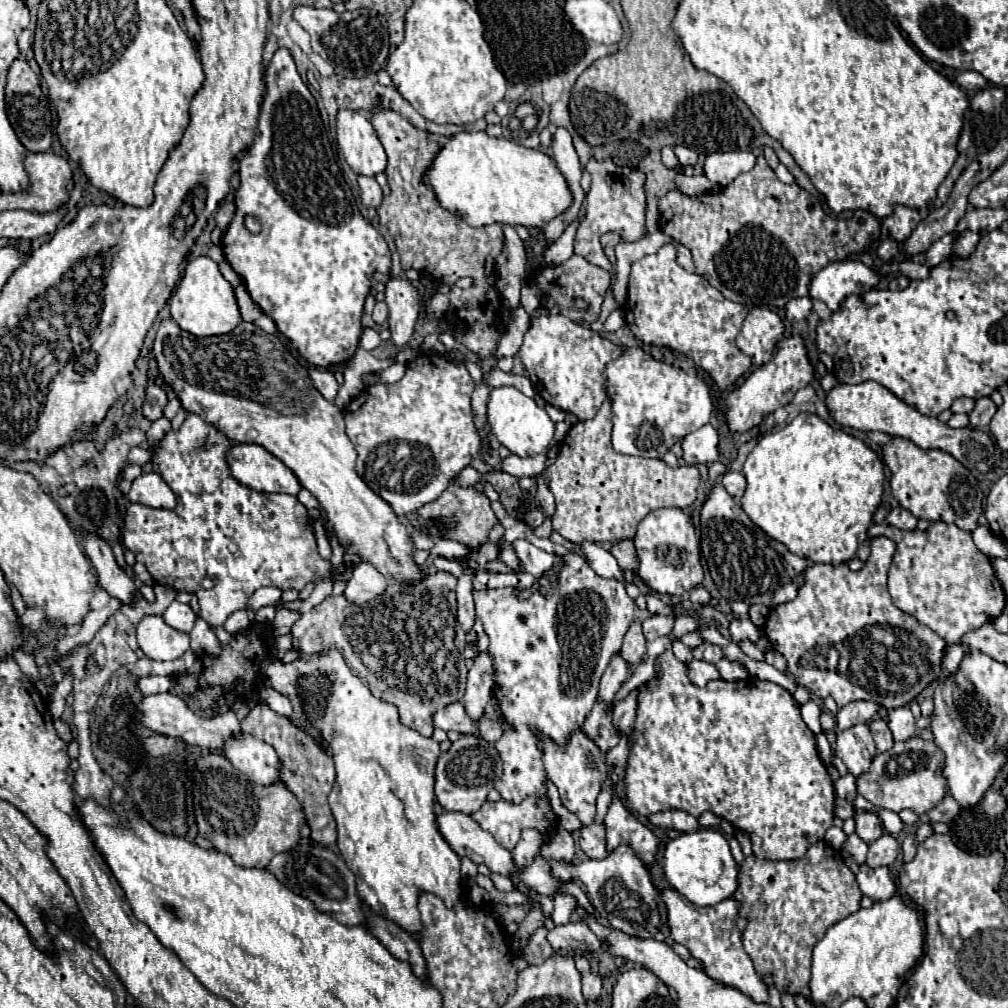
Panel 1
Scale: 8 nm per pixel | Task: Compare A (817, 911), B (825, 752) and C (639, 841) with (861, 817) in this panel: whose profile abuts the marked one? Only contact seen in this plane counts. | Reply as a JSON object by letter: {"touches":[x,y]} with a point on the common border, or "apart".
{"A":"apart","B":"apart","C":"apart"}

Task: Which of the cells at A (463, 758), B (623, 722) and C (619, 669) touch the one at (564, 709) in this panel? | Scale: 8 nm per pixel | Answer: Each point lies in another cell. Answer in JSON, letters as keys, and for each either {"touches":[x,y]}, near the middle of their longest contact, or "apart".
{"A":{"touches":[500,761]},"B":"apart","C":{"touches":[601,677]}}

